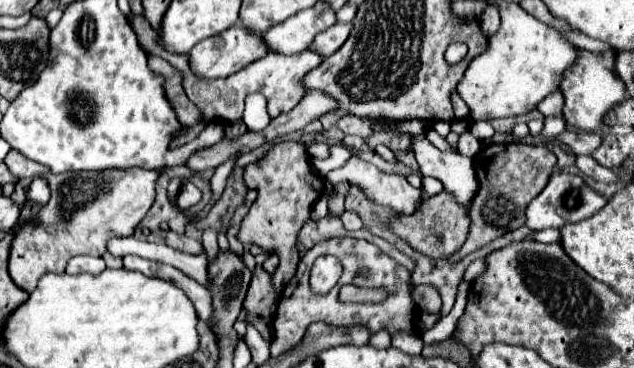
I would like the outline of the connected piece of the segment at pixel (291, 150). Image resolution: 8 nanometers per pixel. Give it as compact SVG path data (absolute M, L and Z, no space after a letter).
M279 142L255 164L245 166L243 180L249 190L257 190L257 198L243 218L239 240L243 244L255 242L263 250L271 250L279 256L279 268L273 274L273 286L283 290L285 284L293 278L299 264L297 252L297 234L301 226L311 218L313 204L325 192L325 180L309 168L309 154L301 142Z

